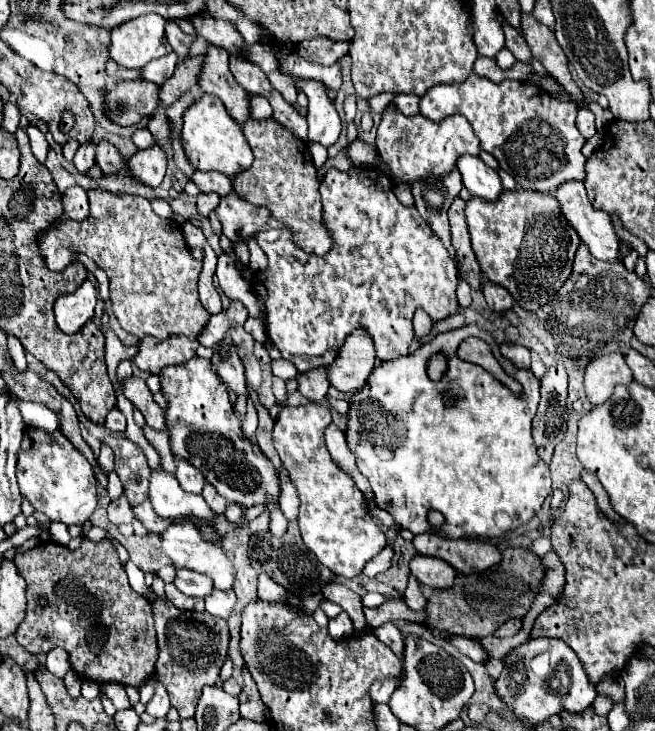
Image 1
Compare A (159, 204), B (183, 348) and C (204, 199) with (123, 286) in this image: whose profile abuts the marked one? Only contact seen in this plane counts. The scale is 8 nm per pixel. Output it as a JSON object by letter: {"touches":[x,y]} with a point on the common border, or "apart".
{"A":{"touches":[158,214]},"B":{"touches":[168,337]},"C":"apart"}

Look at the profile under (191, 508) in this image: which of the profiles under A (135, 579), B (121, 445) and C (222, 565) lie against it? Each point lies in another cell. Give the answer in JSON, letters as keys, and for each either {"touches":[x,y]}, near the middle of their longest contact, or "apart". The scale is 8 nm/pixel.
{"A":"apart","B":{"touches":[148,483]},"C":{"touches":[200,532]}}

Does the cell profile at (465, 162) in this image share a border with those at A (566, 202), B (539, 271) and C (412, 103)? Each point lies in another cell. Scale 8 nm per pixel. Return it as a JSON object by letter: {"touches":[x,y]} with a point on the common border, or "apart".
{"A":"apart","B":{"touches":[489,200]},"C":"apart"}

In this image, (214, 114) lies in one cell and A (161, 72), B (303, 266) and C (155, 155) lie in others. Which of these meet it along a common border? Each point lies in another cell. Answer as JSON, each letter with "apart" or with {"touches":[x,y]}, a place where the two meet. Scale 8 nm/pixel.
{"A":"apart","B":"apart","C":"apart"}

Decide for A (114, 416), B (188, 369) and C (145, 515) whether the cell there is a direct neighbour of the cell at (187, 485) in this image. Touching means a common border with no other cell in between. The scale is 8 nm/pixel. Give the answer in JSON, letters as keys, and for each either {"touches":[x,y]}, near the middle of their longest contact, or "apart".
{"A":"apart","B":{"touches":[194,466]},"C":"apart"}

